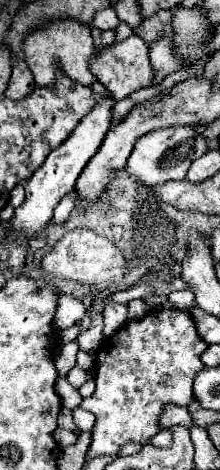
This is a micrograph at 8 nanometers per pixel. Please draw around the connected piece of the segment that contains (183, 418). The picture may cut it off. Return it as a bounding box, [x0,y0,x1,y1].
[161,404,193,430]

